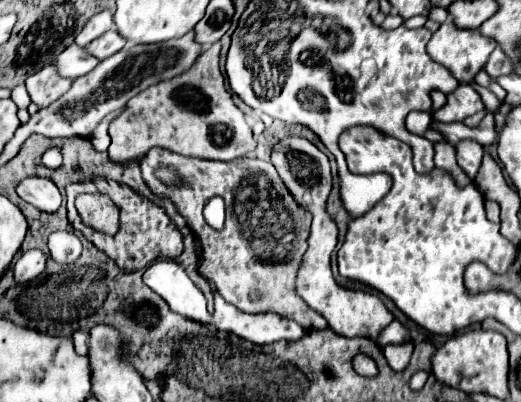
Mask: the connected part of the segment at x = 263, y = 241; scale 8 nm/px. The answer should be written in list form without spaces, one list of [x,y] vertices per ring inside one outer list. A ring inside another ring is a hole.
[[[152,148],[142,158],[140,166],[142,166],[144,180],[152,186],[152,190],[160,196],[172,198],[178,212],[186,218],[190,230],[194,232],[194,236],[198,238],[200,248],[202,248],[200,272],[214,284],[216,292],[228,304],[234,304],[238,310],[252,312],[252,314],[256,314],[256,312],[282,314],[282,316],[298,322],[304,330],[326,328],[326,320],[322,316],[318,316],[312,308],[308,308],[304,304],[304,300],[300,300],[300,296],[294,294],[294,276],[296,276],[296,268],[300,266],[302,254],[308,248],[306,240],[308,240],[308,234],[310,234],[312,214],[306,208],[302,208],[300,204],[296,204],[296,200],[286,190],[276,168],[270,162],[264,162],[264,160],[258,160],[258,158],[238,158],[238,160],[232,160],[232,162],[212,162],[212,160],[184,158],[176,152]],[[158,168],[172,168],[182,178],[182,184],[170,188],[168,184],[160,182],[160,178],[156,178]],[[212,196],[222,196],[226,200],[226,222],[224,222],[222,230],[210,228],[202,218],[202,208],[204,208],[206,200],[212,198]],[[250,292],[258,292],[260,300],[250,300]]]

